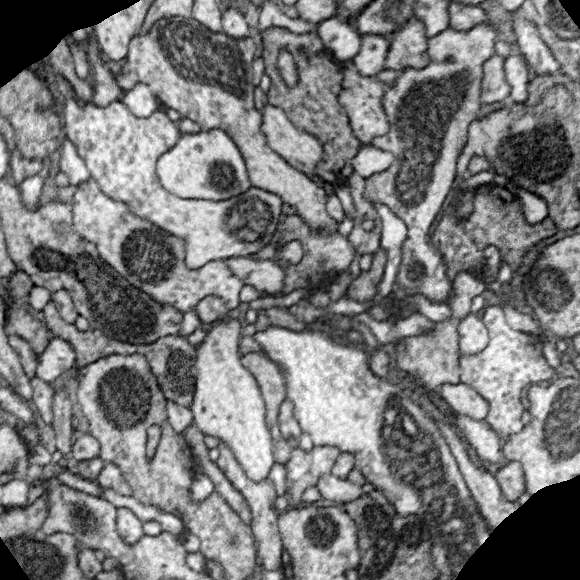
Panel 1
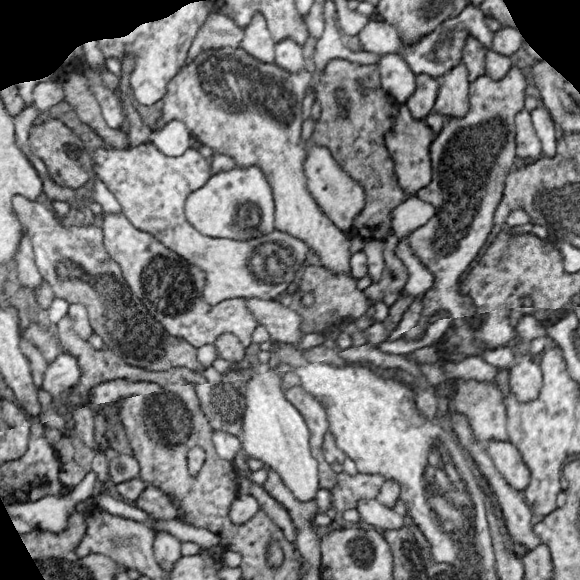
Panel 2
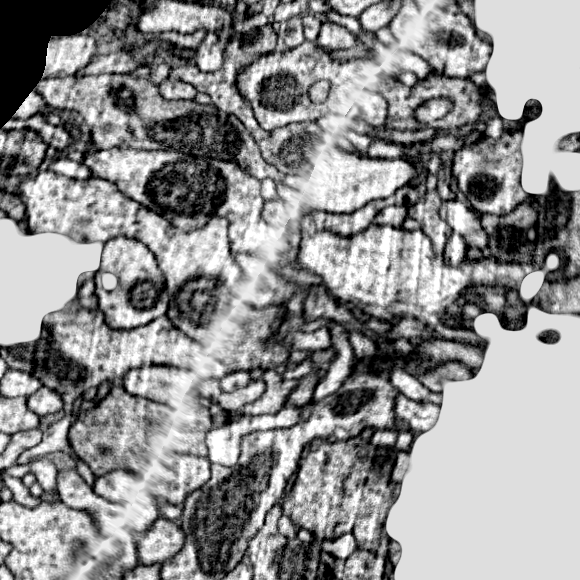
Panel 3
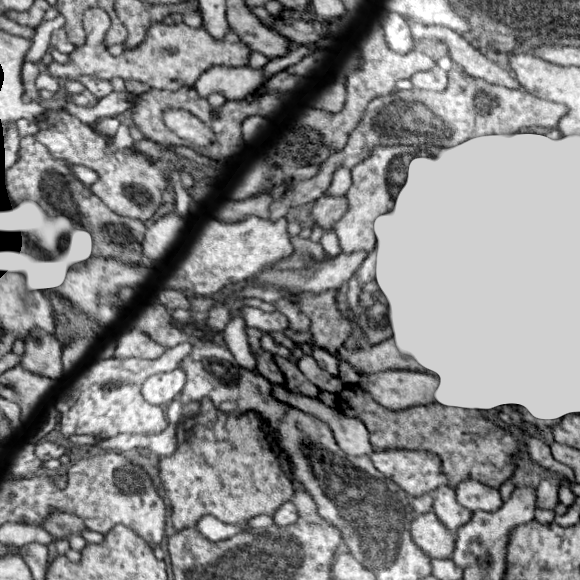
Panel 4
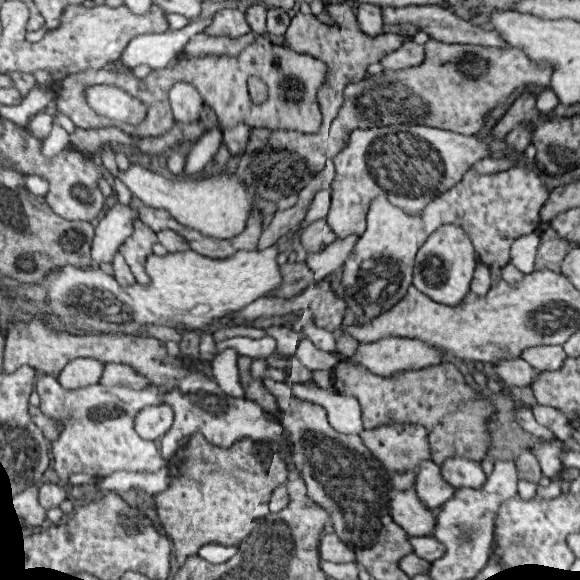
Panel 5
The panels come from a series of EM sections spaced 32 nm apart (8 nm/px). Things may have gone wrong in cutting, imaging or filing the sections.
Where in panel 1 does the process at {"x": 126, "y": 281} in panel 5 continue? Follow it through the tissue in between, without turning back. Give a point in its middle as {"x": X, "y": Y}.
{"x": 344, "y": 462}

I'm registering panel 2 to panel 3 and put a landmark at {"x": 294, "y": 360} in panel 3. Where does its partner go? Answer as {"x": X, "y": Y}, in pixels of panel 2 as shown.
{"x": 366, "y": 315}

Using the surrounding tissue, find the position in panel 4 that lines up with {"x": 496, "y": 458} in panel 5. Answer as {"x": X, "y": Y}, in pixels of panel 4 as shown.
{"x": 513, "y": 487}

